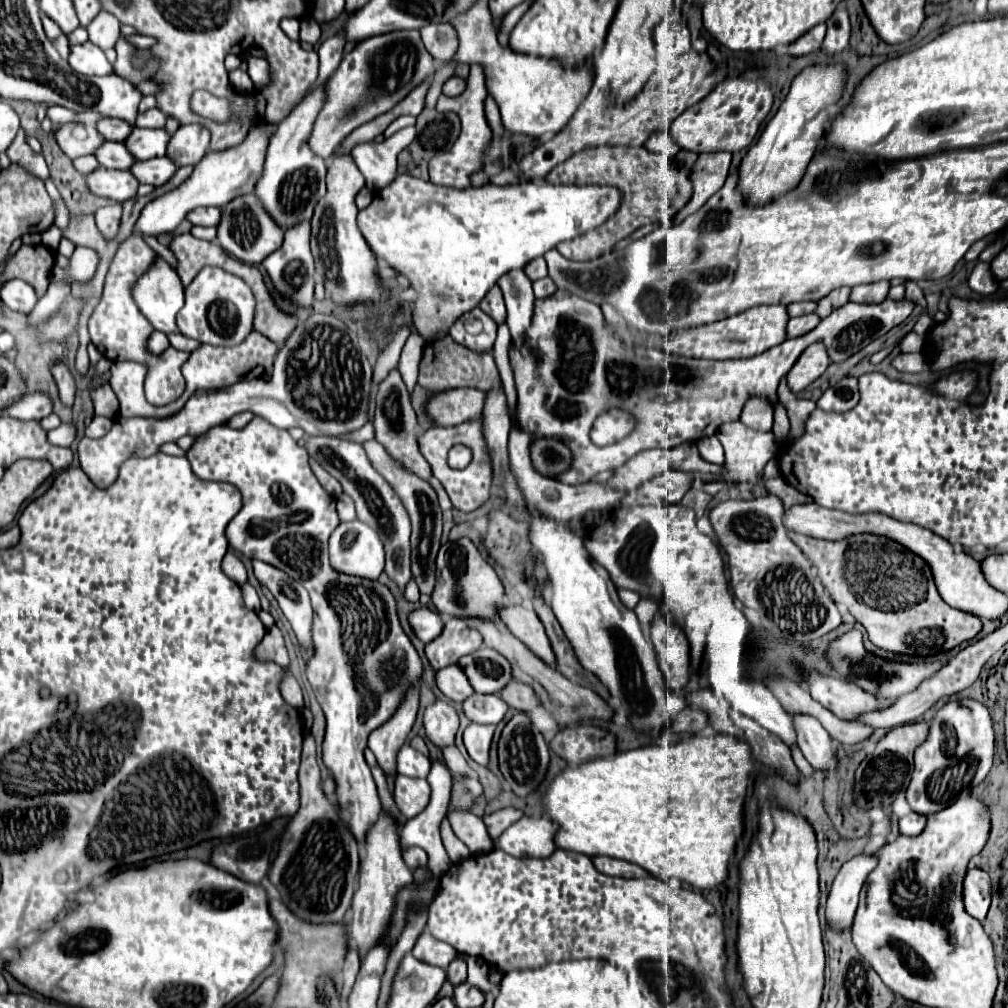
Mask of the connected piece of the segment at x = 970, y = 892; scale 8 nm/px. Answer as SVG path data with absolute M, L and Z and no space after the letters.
M967 868L963 878L963 904L965 912L983 920L991 902L991 880L981 868Z

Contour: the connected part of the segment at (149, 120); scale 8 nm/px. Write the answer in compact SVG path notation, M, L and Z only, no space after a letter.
M153 108L153 110L147 110L143 114L137 116L135 120L135 126L137 128L157 128L157 126L165 126L165 114L159 110L159 108Z

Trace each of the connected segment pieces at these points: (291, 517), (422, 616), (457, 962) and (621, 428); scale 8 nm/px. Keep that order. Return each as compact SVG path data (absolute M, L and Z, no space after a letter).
M255 416L245 428L235 430L229 426L215 426L207 434L199 436L191 450L187 452L187 460L193 466L197 476L219 476L229 484L235 484L243 494L243 508L227 526L227 540L233 550L243 556L251 556L281 568L291 578L303 584L303 588L311 596L313 604L313 640L317 646L317 654L305 662L305 676L315 692L319 706L327 718L327 734L322 743L322 759L325 766L331 770L337 782L337 800L343 810L349 810L351 820L349 828L355 838L361 842L365 830L369 830L369 822L377 818L377 810L381 810L381 802L377 796L377 786L373 782L371 770L363 758L363 750L367 746L367 736L381 724L389 720L389 714L397 708L401 694L409 690L409 686L417 686L421 676L421 660L411 644L409 636L403 632L397 602L391 590L379 580L365 580L359 576L349 576L337 572L329 564L327 540L329 534L339 524L335 498L331 498L307 462L307 450L301 448L287 430L279 430L271 426L267 420Z
M429 608L413 610L409 614L409 622L411 622L411 628L417 634L417 638L423 640L425 644L431 642L431 640L435 640L443 632L443 628L445 628L443 618L437 612L429 610Z
M455 958L447 968L447 978L457 986L467 978L467 964L461 958Z
M609 410L597 418L591 430L591 440L599 446L615 444L633 430L633 416L623 410Z

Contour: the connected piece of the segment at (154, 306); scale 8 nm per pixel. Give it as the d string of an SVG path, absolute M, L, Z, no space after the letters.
M165 260L157 262L157 266L141 278L133 288L133 298L155 330L163 334L181 334L177 326L177 312L185 302L183 284Z

